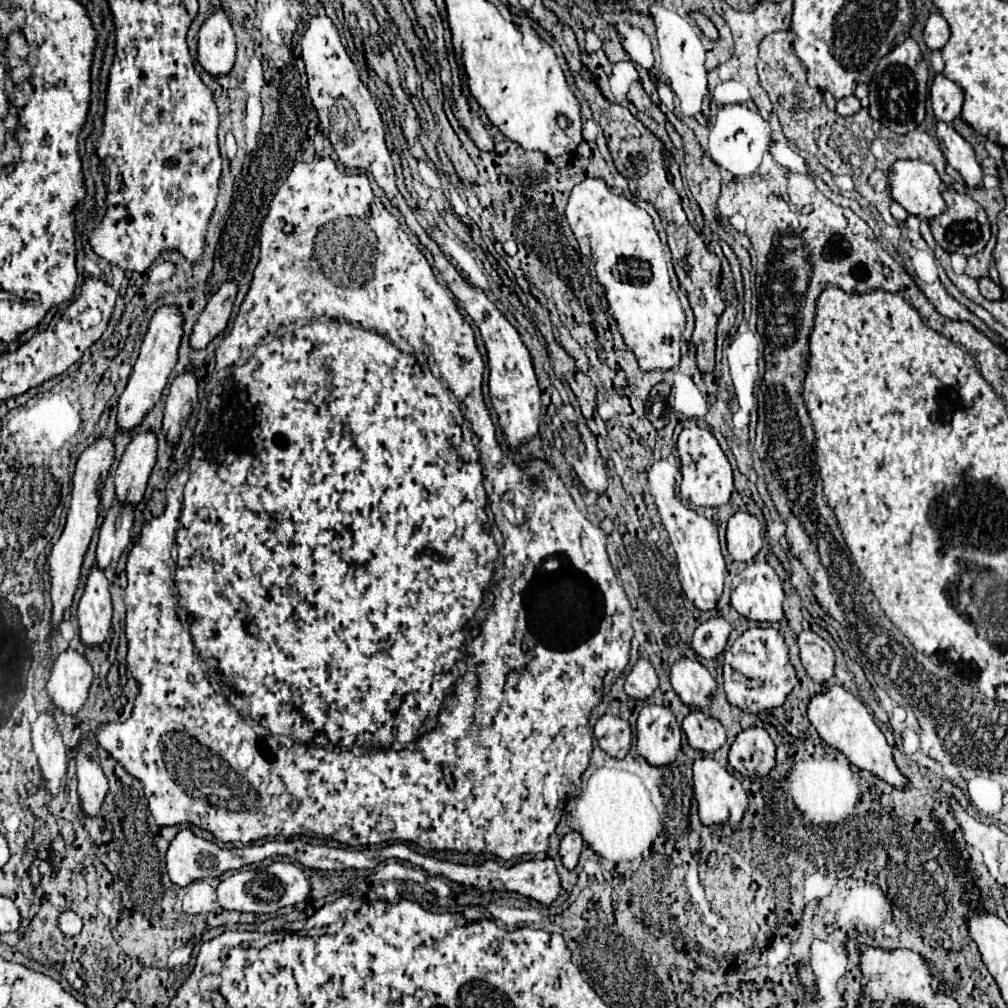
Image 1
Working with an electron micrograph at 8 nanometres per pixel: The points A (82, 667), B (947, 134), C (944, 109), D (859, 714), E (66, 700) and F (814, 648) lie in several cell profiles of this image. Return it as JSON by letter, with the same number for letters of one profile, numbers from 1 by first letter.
{"A":1,"B":2,"C":3,"D":4,"E":1,"F":5}

